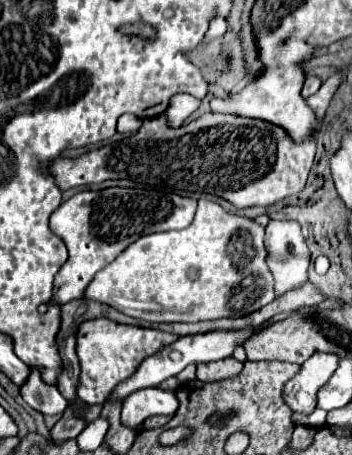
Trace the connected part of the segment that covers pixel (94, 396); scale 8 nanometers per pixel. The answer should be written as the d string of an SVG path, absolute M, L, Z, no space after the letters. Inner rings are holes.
M94 319L82 323L76 333L76 355L80 359L80 377L76 385L76 395L90 405L102 405L110 391L130 377L144 357L156 353L164 345L176 341L178 335L164 333L156 329L142 329L132 325L120 325L110 319Z

